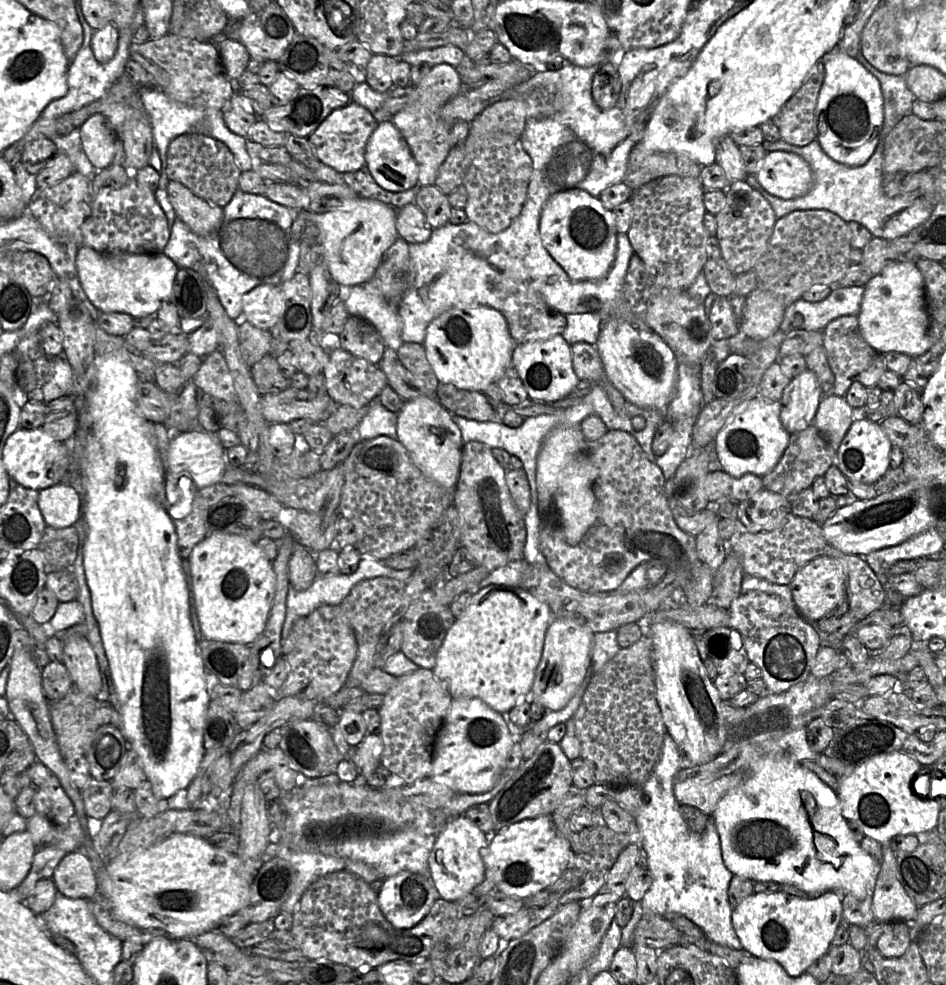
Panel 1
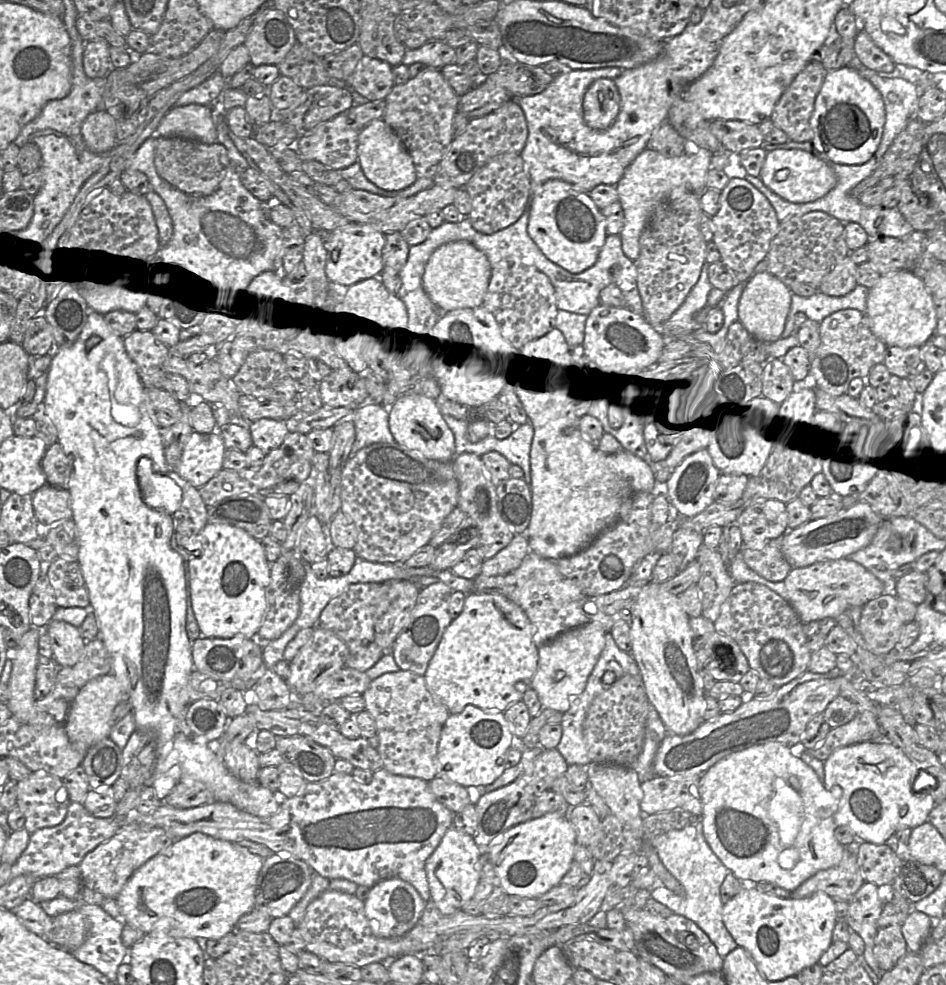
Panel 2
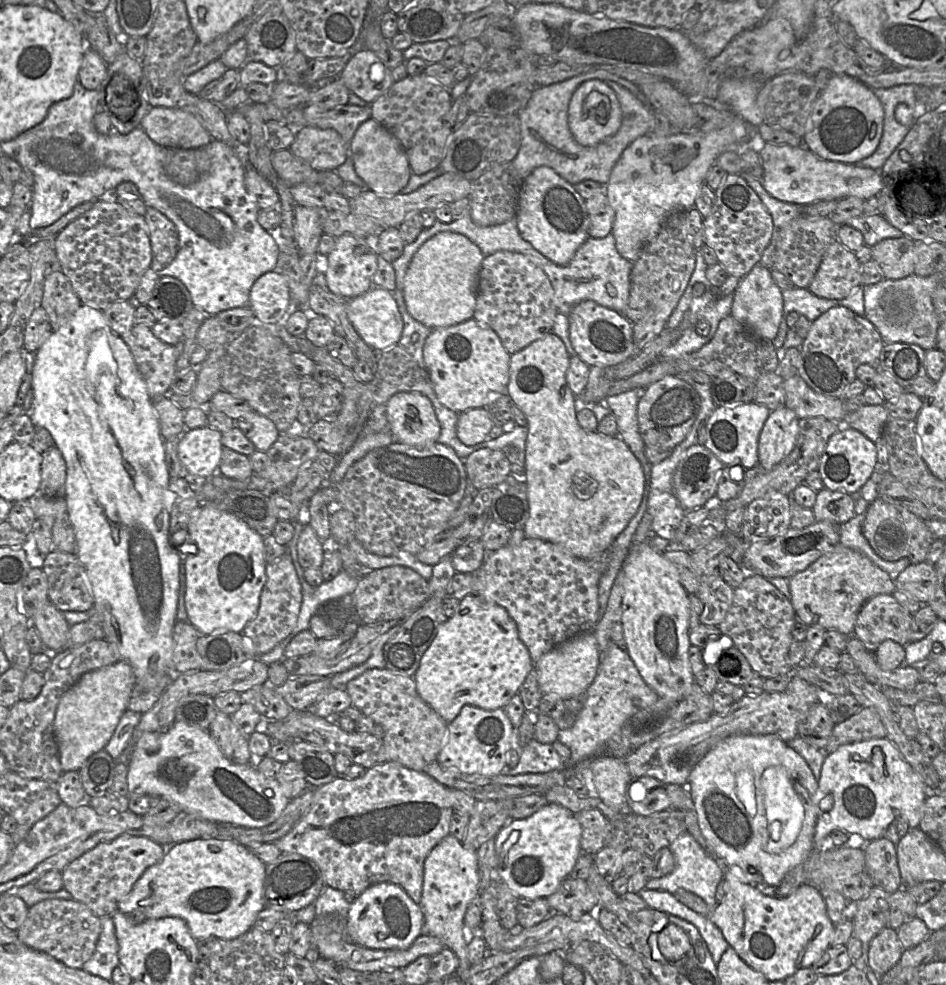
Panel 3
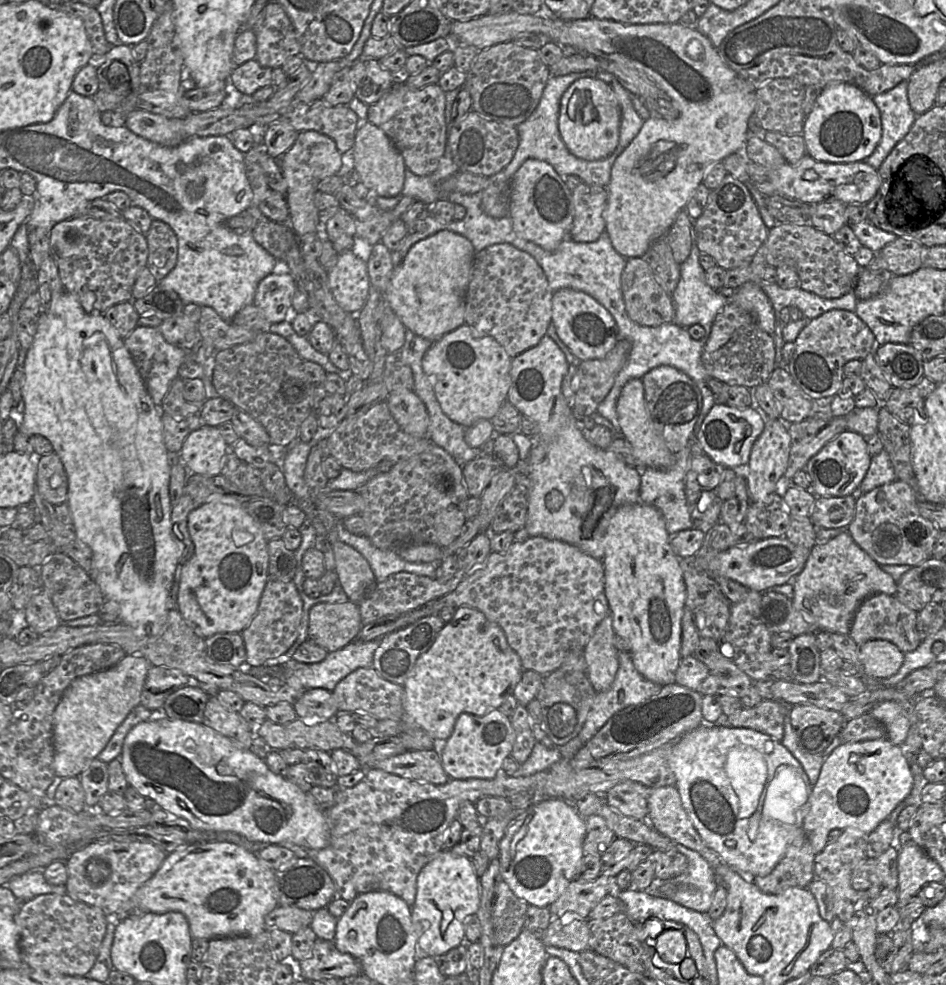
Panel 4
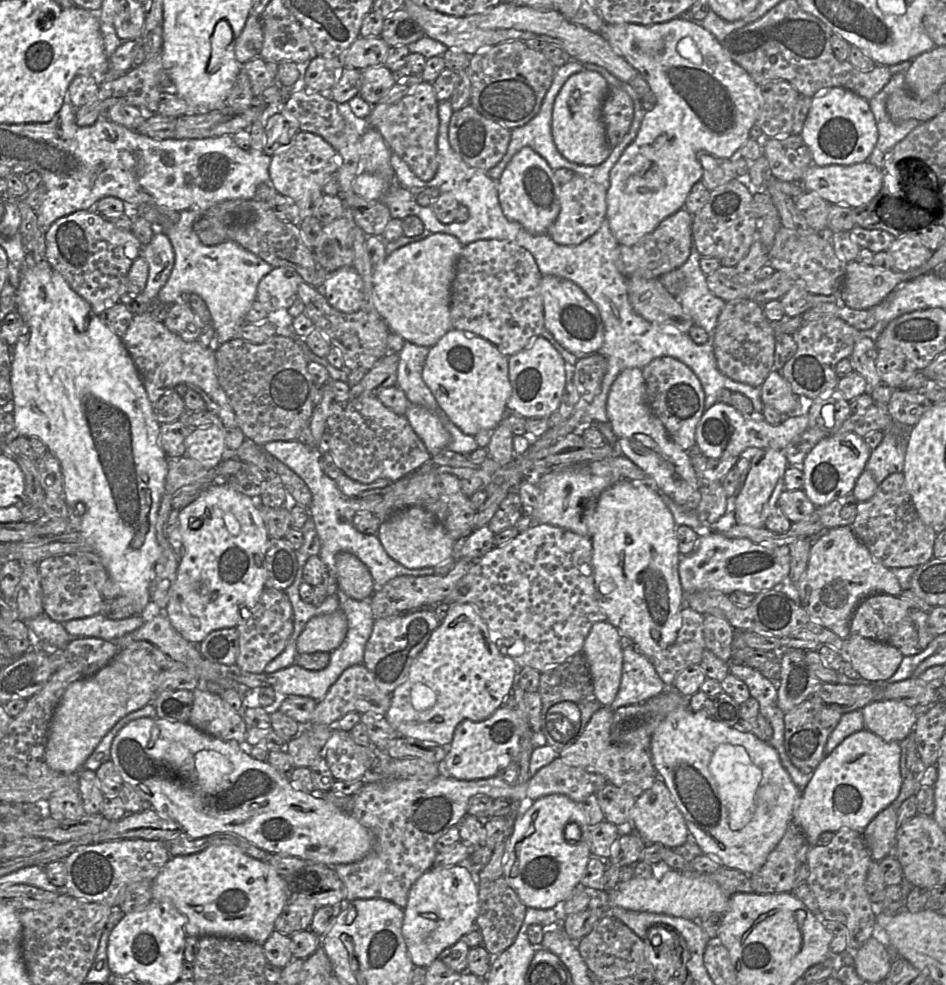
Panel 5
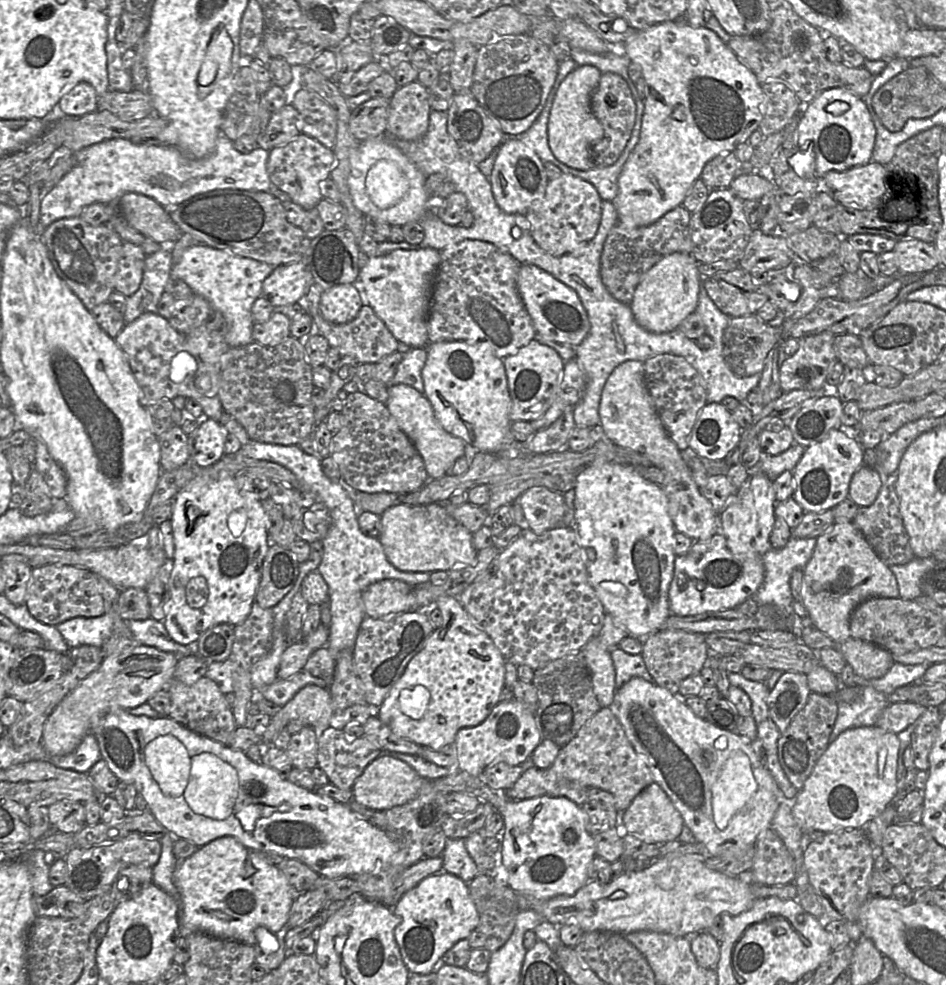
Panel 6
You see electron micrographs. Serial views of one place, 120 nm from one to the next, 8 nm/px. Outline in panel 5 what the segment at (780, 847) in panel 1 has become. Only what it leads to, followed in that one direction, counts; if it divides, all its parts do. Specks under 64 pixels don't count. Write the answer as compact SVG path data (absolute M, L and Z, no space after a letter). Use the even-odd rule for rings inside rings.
M678 707L669 712L653 732L649 753L659 778L664 781L685 819L691 838L701 847L703 853L715 858L722 866L736 868L748 875L758 871L765 864L768 855L781 841L788 825L793 822L794 808L802 794L783 767L777 750L769 742L760 740L751 732L727 726L711 717L695 713L689 707Z

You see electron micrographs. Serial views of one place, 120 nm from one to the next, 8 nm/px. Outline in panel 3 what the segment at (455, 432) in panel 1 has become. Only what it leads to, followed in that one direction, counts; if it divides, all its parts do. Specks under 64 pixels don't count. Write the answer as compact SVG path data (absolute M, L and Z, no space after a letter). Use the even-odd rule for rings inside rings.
M400 392L387 403L387 418L396 442L427 446L438 442L441 427L431 401L420 392Z

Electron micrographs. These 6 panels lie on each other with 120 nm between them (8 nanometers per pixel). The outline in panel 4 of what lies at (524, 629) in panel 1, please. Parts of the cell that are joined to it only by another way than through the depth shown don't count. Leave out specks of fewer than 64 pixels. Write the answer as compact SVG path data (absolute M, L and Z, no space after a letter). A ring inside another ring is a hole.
M460 606L439 631L431 647L419 656L411 675L403 684L403 723L407 727L420 727L435 741L445 742L451 736L460 714L483 716L498 709L513 694L523 671L521 659L508 644L502 628L476 608Z

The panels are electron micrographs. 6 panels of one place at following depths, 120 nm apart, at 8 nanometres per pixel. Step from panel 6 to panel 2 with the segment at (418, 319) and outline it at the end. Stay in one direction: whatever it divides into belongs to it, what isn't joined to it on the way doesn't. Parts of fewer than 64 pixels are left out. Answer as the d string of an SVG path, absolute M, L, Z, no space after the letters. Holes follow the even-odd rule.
M457 241L437 248L425 267L423 287L429 298L444 312L481 306L489 287L490 266L486 257L470 243Z

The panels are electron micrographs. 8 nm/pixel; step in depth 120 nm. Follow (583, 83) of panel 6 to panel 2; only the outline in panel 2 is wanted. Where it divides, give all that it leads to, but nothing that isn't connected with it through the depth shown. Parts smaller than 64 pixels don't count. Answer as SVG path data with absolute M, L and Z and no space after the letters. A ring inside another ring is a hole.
M599 78L586 90L583 99L585 123L596 130L606 130L618 116L620 94L613 79Z

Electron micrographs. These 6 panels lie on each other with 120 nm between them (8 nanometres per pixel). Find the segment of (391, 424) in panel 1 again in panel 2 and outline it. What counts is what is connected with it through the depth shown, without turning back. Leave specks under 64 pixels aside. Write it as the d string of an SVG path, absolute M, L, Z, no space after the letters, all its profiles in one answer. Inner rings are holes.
M369 395L354 412L354 425L356 438L349 458L371 444L395 442L389 428L387 407L376 404Z

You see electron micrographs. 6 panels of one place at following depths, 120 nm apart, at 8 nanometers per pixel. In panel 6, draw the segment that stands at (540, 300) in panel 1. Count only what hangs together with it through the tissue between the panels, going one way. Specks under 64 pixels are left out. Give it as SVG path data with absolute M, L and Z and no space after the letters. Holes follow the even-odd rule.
M465 239L441 250L427 316L429 344L445 341L487 343L495 356L504 359L532 341L536 329L517 288L520 266L521 263L511 254L485 241Z

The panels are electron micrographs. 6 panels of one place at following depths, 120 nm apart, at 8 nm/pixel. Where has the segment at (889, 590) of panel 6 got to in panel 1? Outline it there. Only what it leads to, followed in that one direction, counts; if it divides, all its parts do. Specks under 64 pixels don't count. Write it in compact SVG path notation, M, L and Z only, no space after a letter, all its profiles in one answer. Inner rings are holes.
M821 555L800 568L788 584L794 604L808 622L816 622L831 612L842 601L844 594L844 574L838 560Z

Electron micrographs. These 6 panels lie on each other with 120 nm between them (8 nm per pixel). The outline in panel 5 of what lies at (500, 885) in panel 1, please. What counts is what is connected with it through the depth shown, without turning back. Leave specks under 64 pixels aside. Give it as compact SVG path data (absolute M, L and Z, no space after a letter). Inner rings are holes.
M562 794L535 800L523 815L517 816L505 849L503 877L526 907L551 909L557 903L564 902L580 883L592 856L590 824L581 803ZM570 823L577 824L580 829L581 839L578 843L565 839L565 831ZM512 868L517 868L516 876L511 875Z

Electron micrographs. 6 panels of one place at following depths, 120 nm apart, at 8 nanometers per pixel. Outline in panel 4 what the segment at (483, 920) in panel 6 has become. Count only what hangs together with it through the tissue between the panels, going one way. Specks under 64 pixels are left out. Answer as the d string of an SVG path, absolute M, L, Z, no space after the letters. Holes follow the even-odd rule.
M502 880L496 890L492 907L492 922L497 942L508 945L524 928L528 903L517 897L510 886Z

